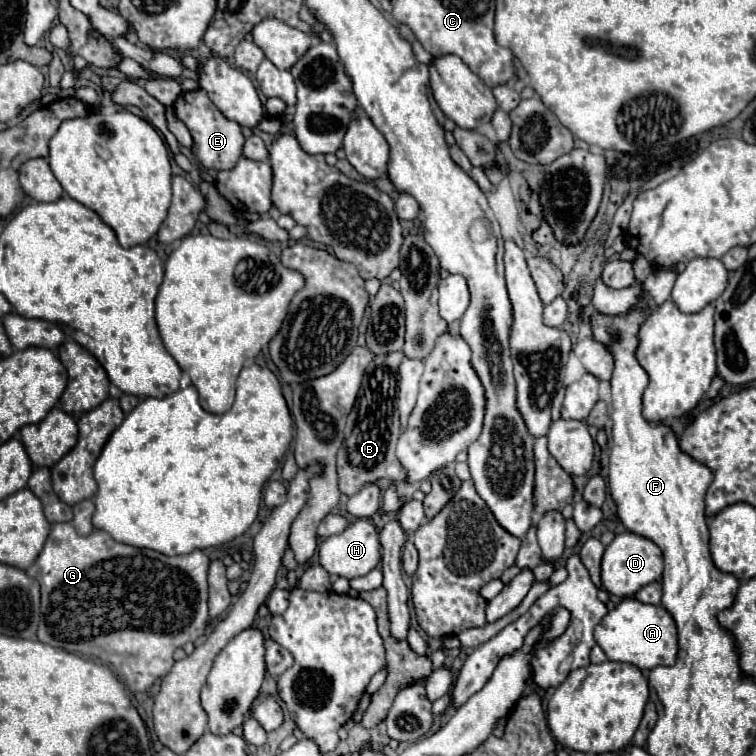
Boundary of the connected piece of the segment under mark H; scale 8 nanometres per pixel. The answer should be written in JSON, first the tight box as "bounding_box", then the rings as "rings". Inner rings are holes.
{"bounding_box":[320,520,380,578],"rings":[[[354,520],[342,534],[330,536],[320,544],[320,564],[332,574],[332,576],[344,576],[344,578],[358,578],[368,574],[380,564],[380,540],[378,540],[378,528],[370,520]]]}

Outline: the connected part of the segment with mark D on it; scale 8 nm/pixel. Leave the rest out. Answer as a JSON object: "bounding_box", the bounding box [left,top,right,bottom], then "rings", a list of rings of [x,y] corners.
{"bounding_box":[602,532,664,598],"rings":[[[634,532],[616,534],[616,538],[612,540],[612,544],[606,548],[602,556],[602,584],[610,594],[620,596],[620,598],[630,598],[642,586],[660,580],[662,570],[664,570],[662,550],[648,538],[642,538]]]}

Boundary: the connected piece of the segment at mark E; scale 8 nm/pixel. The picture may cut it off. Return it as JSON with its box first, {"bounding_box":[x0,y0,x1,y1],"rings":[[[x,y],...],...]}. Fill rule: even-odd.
{"bounding_box":[174,88,244,170],"rings":[[[202,88],[192,90],[192,92],[182,92],[174,102],[174,114],[176,114],[176,118],[180,118],[188,126],[188,130],[194,138],[194,144],[196,144],[192,152],[196,154],[198,162],[204,168],[232,170],[236,166],[236,162],[242,156],[242,146],[244,146],[242,128],[236,122],[226,120],[220,114],[220,110],[210,102],[208,94]]]}

